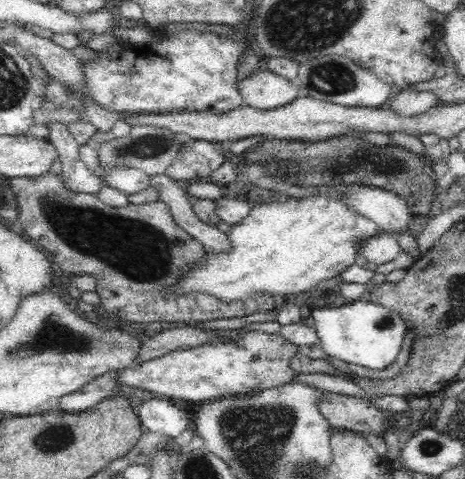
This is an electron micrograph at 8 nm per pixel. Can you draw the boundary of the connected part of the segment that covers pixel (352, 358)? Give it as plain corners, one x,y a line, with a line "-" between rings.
356,301
339,307
316,307
306,312
316,323
319,345
328,356
358,364
370,370
382,370
394,362
404,340
404,317
373,301

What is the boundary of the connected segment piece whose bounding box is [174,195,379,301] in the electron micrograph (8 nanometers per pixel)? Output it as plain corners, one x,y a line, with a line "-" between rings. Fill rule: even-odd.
316,196
308,198
284,198
284,202
270,202
260,204
249,210
249,215
237,225
232,225
227,237
231,246
229,251
216,253
210,249
208,262
204,266
192,268
184,280
180,280
174,293
190,294
196,291
205,291
220,297
222,301
243,299
255,291
268,292
280,298
284,295
298,294
305,290
314,289
320,280
338,278
339,274
348,266
354,264
357,254
360,254
362,242
379,234
377,224
368,220
356,209
348,210
338,198

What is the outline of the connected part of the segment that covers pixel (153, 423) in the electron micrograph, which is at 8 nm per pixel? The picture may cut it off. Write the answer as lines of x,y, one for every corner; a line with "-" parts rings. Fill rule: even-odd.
156,397
137,405
138,418
141,424
160,434
164,439
176,438
189,427
191,417
188,411
176,407
176,404

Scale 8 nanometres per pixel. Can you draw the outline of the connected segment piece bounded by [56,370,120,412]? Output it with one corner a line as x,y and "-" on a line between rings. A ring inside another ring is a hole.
108,372
102,374
100,378
96,378
87,382
82,388
72,392
72,394
64,395
59,398
56,409
64,409
69,412
82,412
99,401
108,399
109,396
114,395
114,388
118,390
119,372

